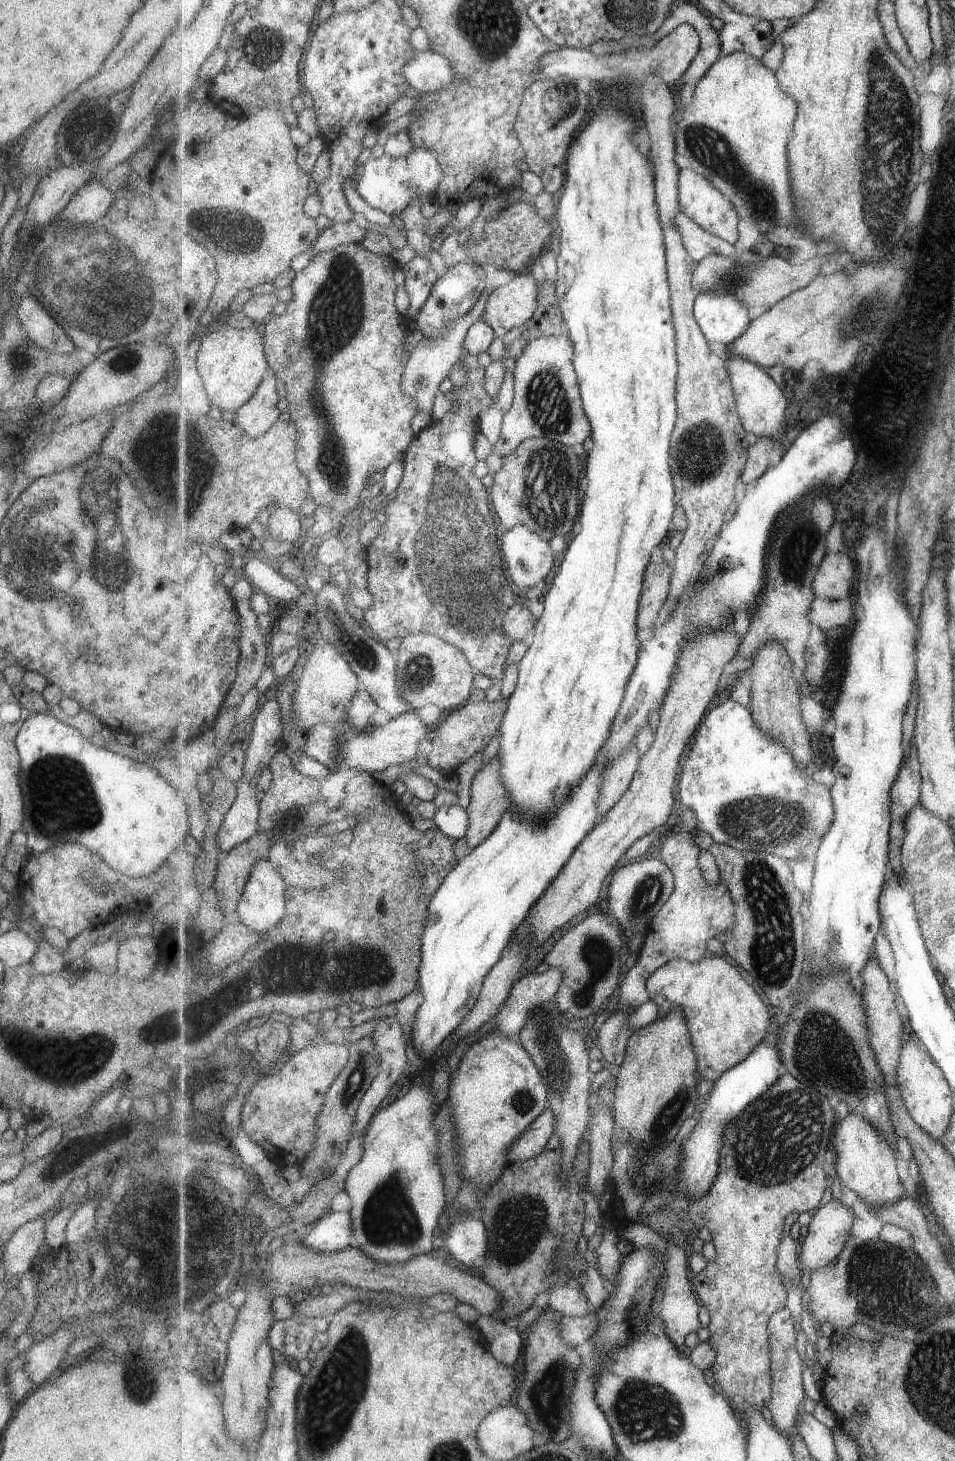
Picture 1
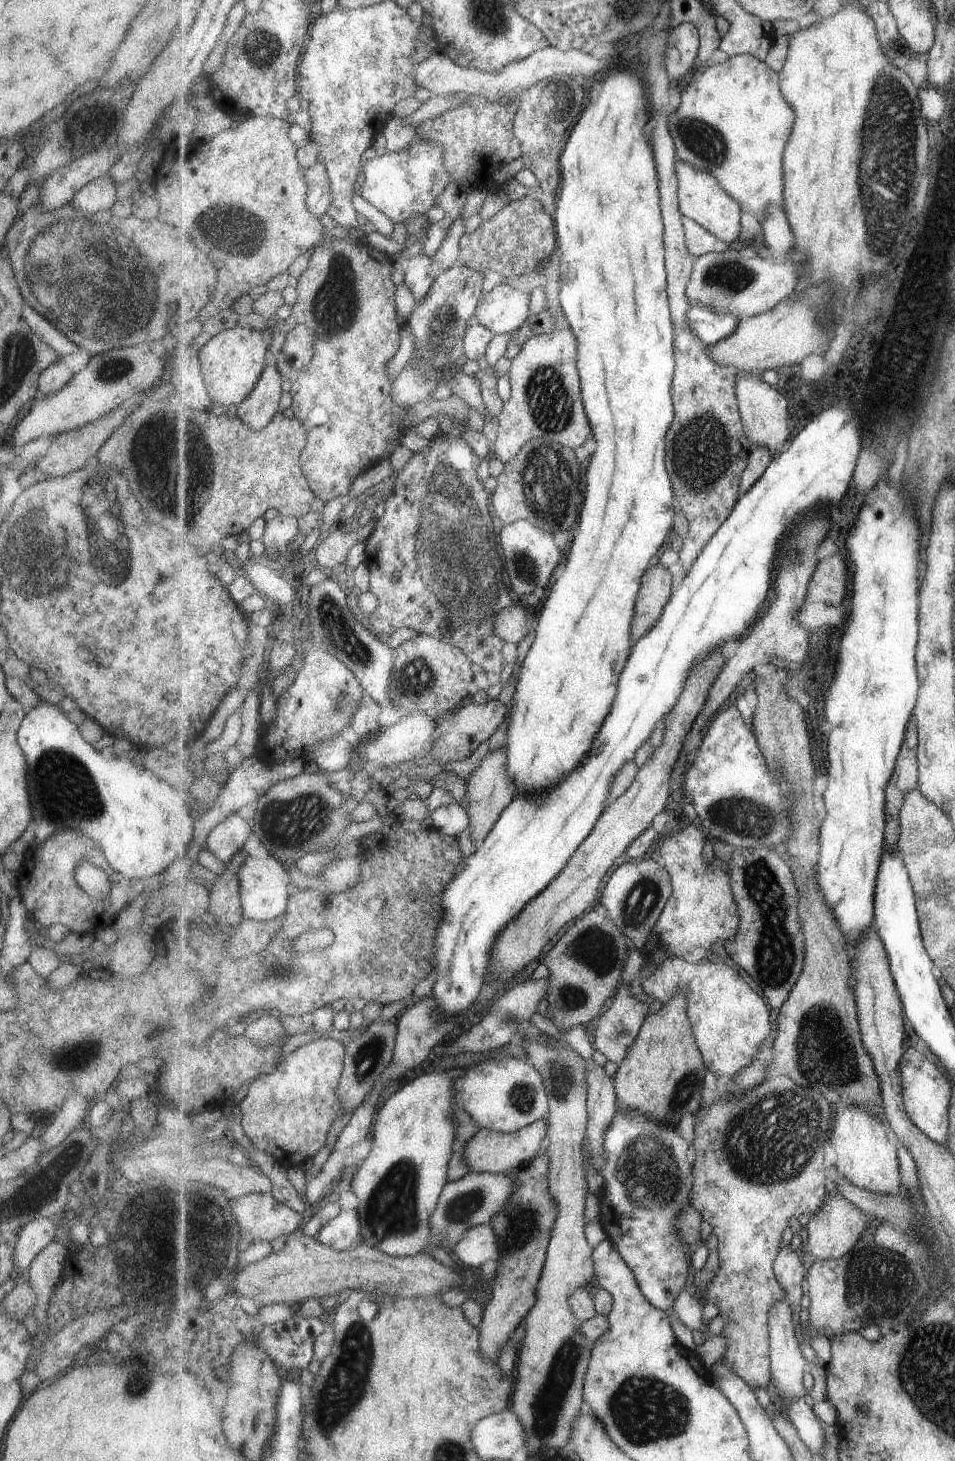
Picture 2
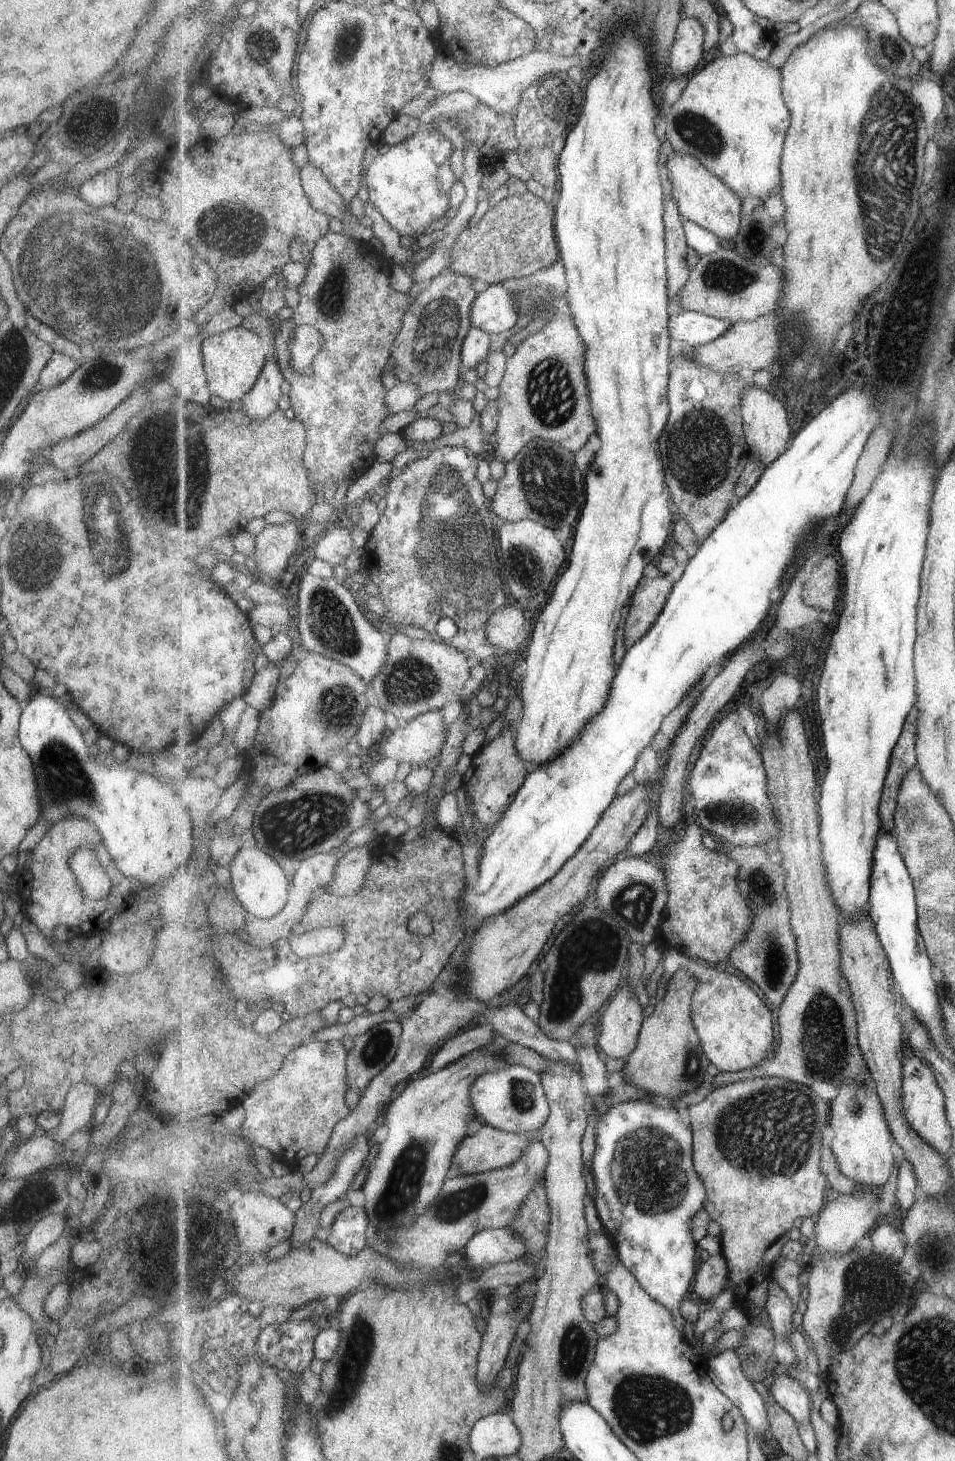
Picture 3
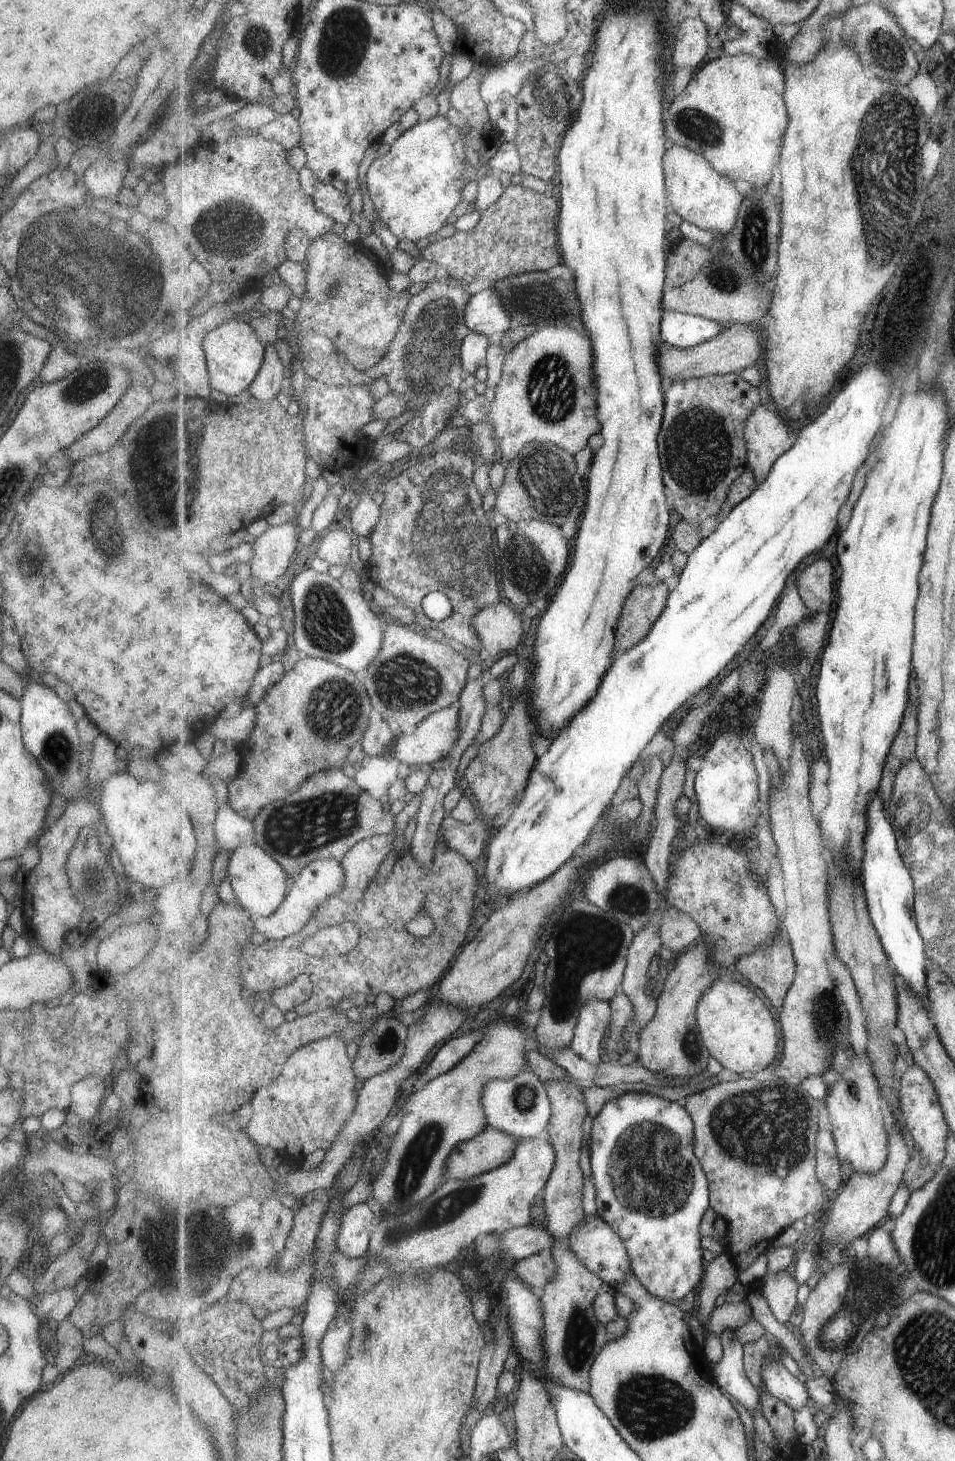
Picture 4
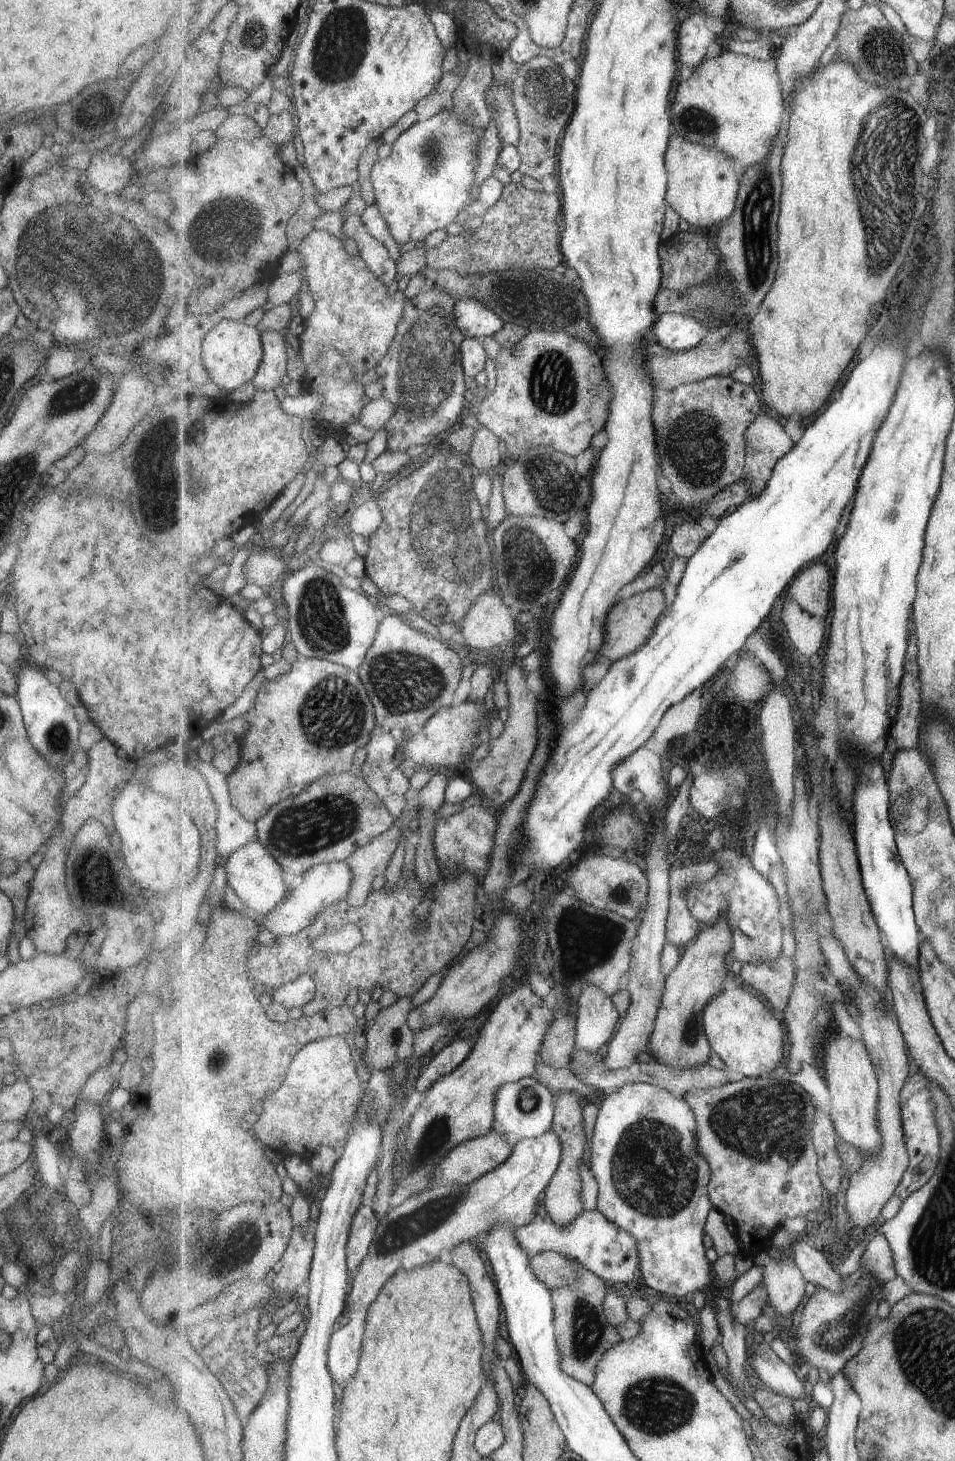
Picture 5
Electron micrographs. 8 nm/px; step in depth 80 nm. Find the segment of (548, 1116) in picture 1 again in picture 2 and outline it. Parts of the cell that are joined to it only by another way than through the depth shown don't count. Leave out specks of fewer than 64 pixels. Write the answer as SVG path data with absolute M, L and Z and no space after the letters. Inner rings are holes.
M548 1118L539 1119L532 1125L518 1130L516 1133L496 1133L489 1129L480 1129L464 1146L464 1159L469 1171L476 1173L509 1173L520 1164L530 1162L539 1156L541 1142L549 1128Z

